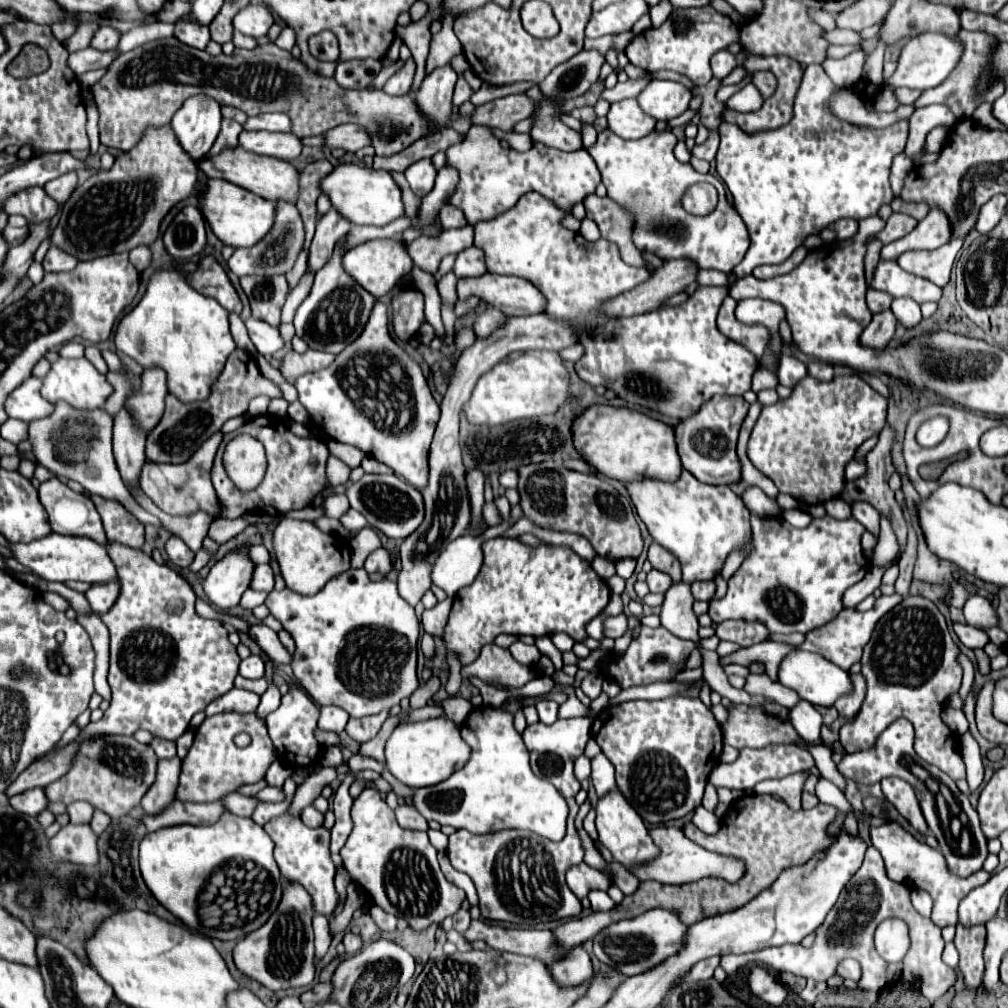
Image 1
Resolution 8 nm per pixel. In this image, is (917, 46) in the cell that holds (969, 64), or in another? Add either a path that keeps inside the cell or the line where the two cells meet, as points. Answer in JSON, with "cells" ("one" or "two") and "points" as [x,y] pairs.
{"cells":"two","points":[[921,92],[941,85],[958,64],[962,56],[962,44],[955,36]]}

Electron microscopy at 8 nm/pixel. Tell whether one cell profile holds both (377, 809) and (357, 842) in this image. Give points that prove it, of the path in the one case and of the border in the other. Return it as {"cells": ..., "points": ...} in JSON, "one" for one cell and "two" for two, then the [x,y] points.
{"cells":"one","points":[[370,831],[363,836]]}

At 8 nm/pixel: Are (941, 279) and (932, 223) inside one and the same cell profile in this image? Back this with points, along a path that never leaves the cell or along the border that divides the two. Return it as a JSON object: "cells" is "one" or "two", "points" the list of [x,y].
{"cells":"two","points":[[896,260],[903,252],[913,250],[938,249],[938,247],[945,245],[946,243],[948,243],[948,241],[951,241],[953,238]]}

